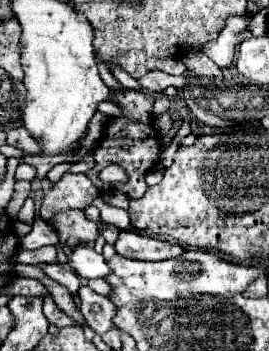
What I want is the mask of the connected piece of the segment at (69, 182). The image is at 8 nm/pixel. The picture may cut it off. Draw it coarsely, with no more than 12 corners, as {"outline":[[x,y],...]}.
{"outline":[[65,173],[43,197],[39,215],[85,209],[99,189],[85,173]]}

